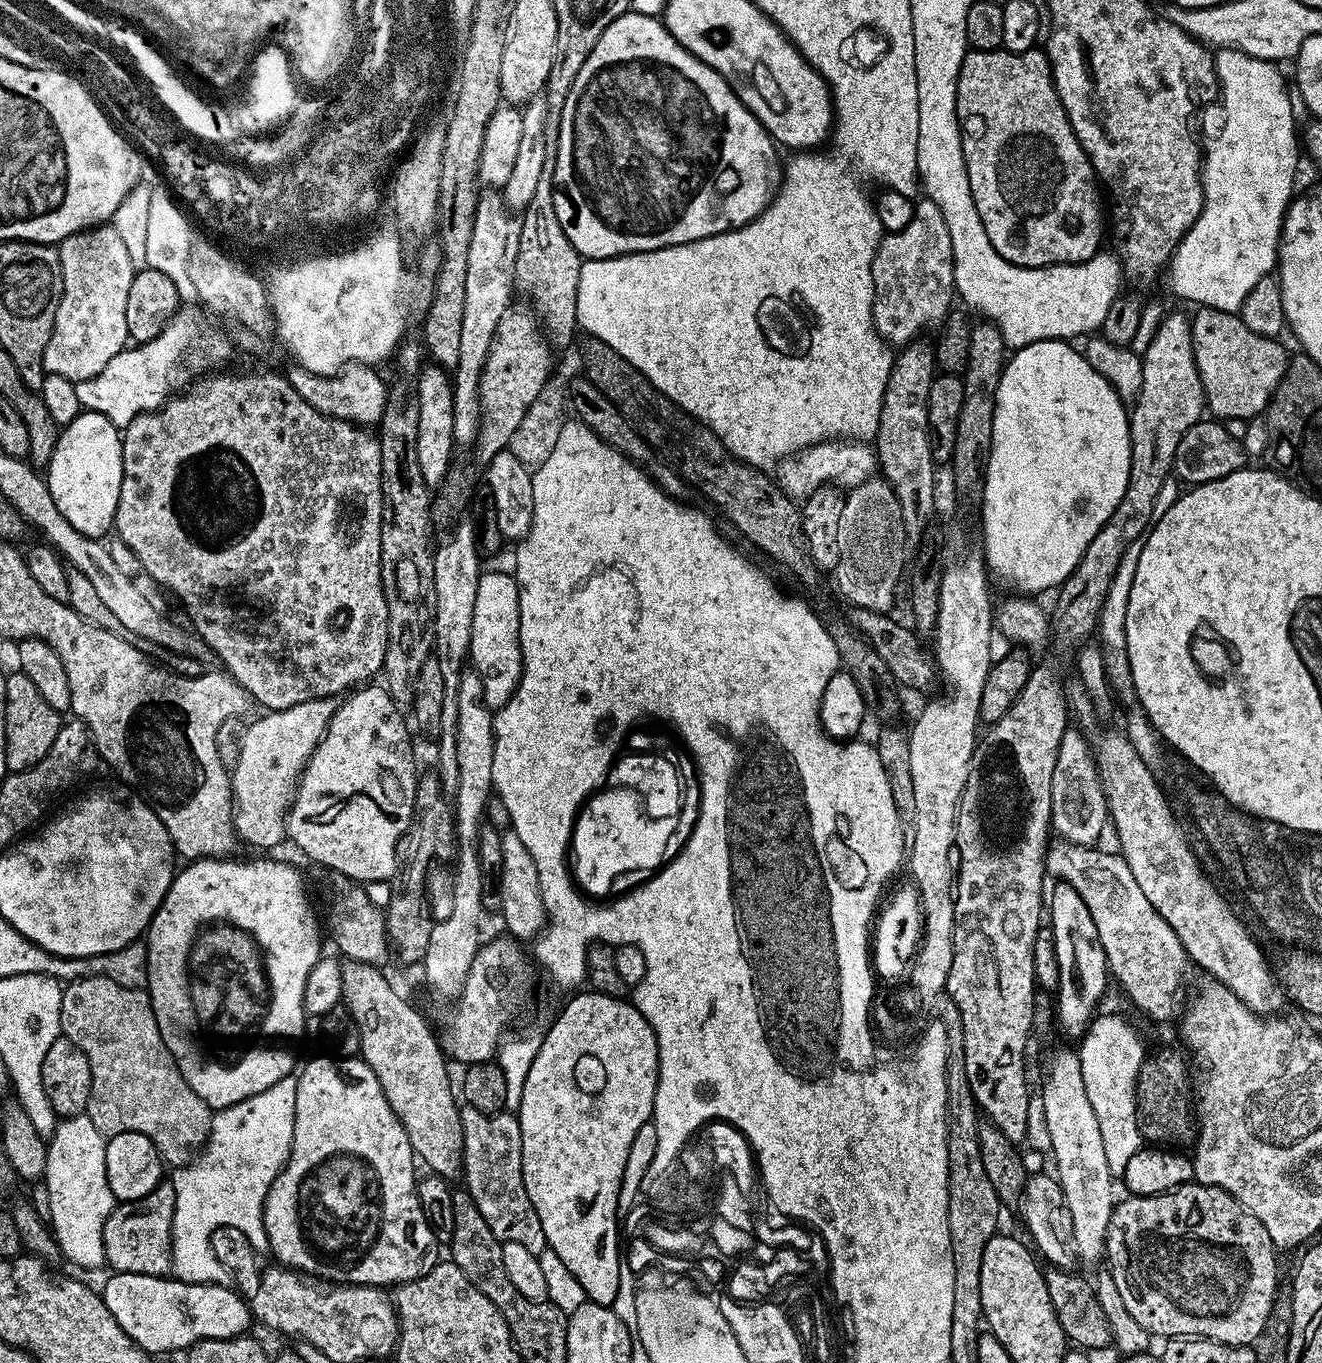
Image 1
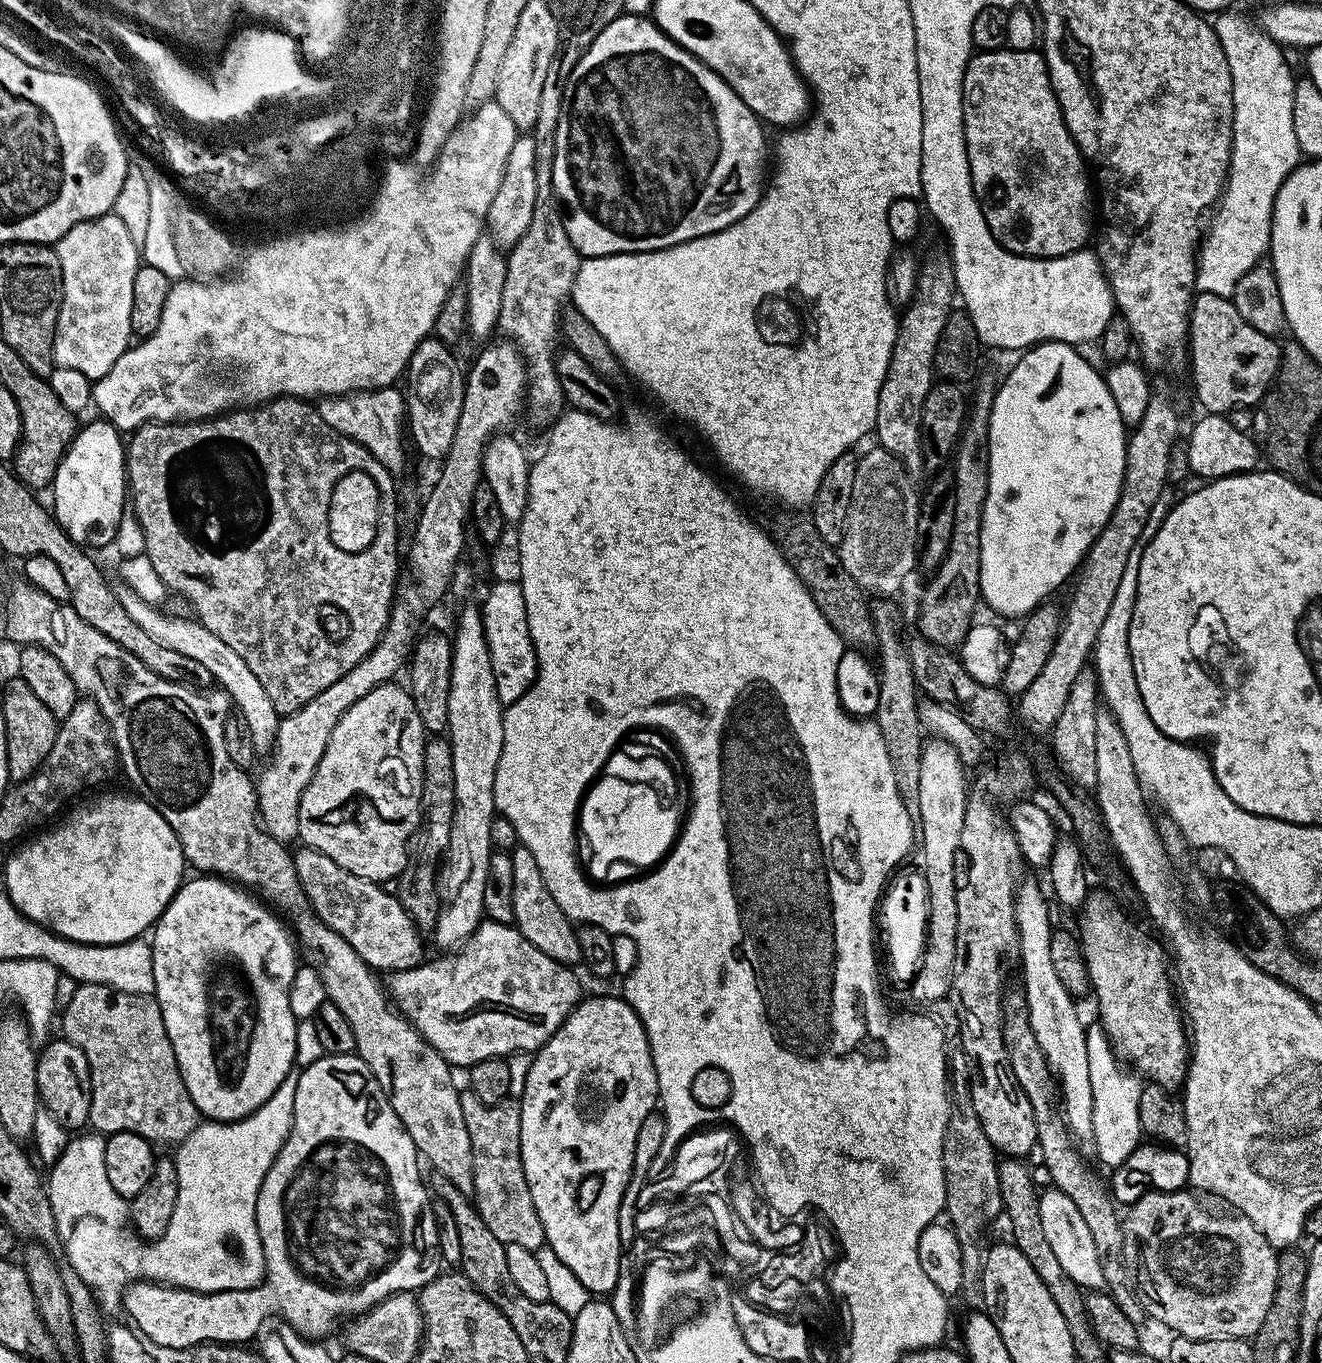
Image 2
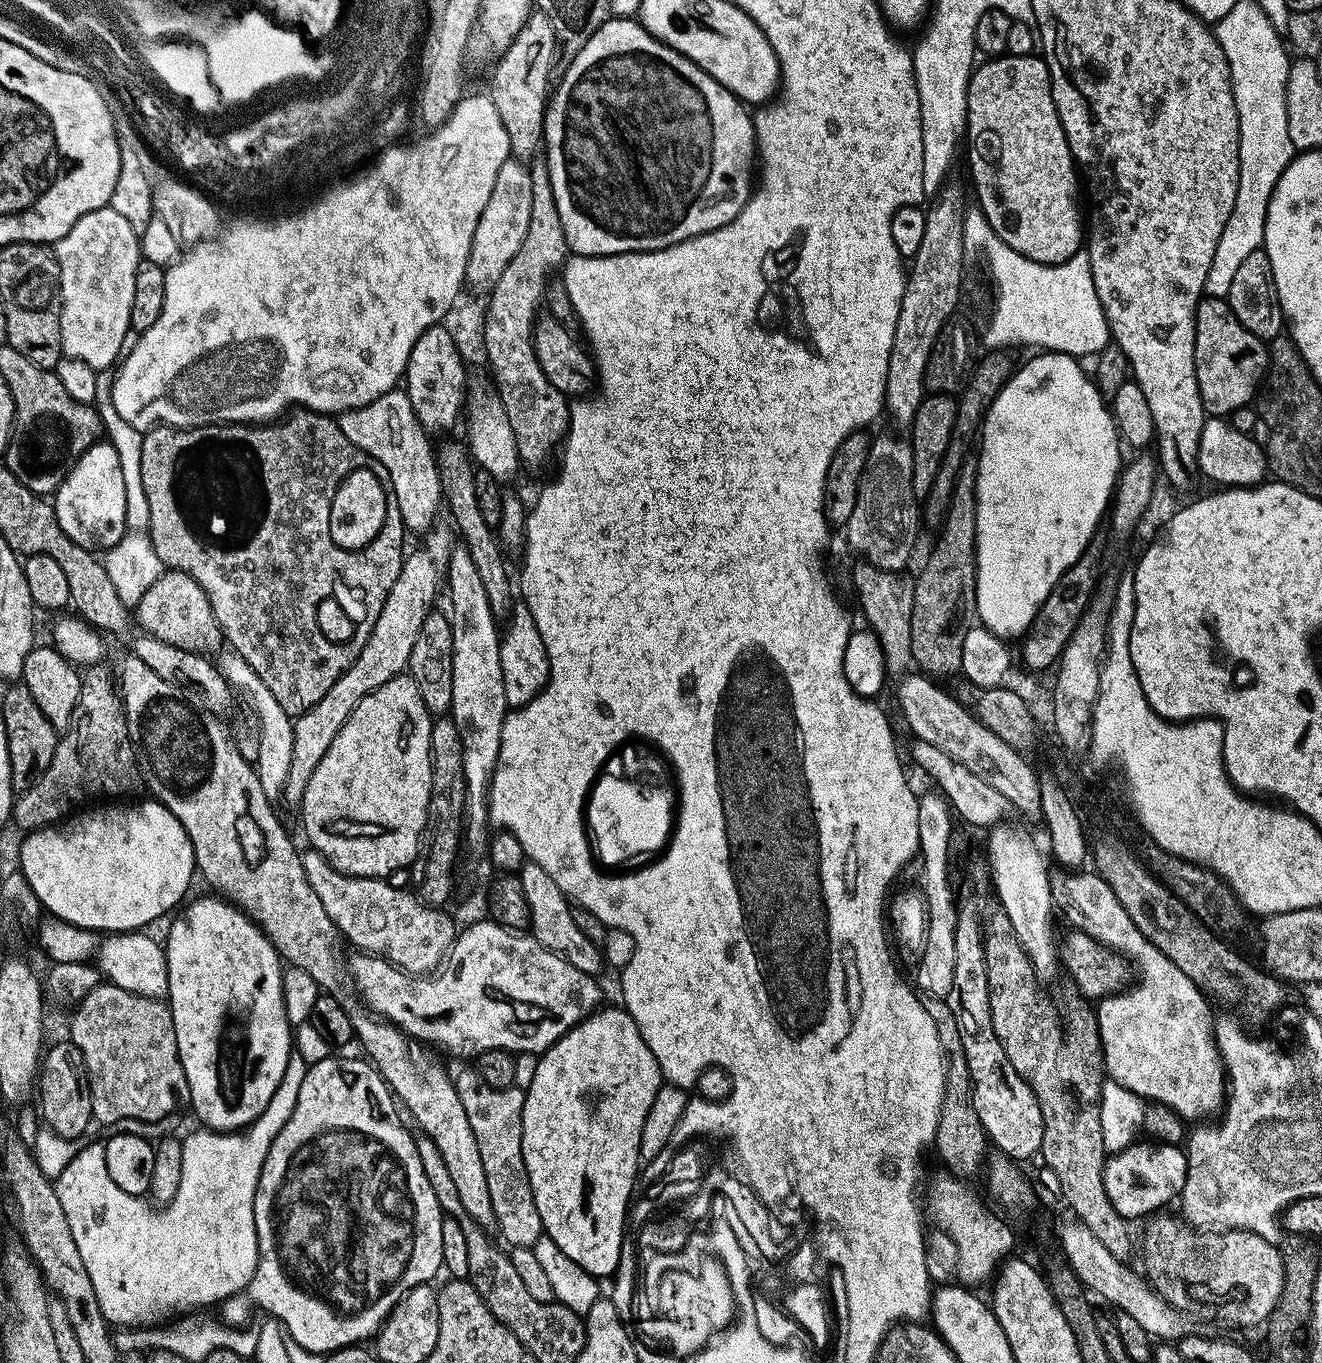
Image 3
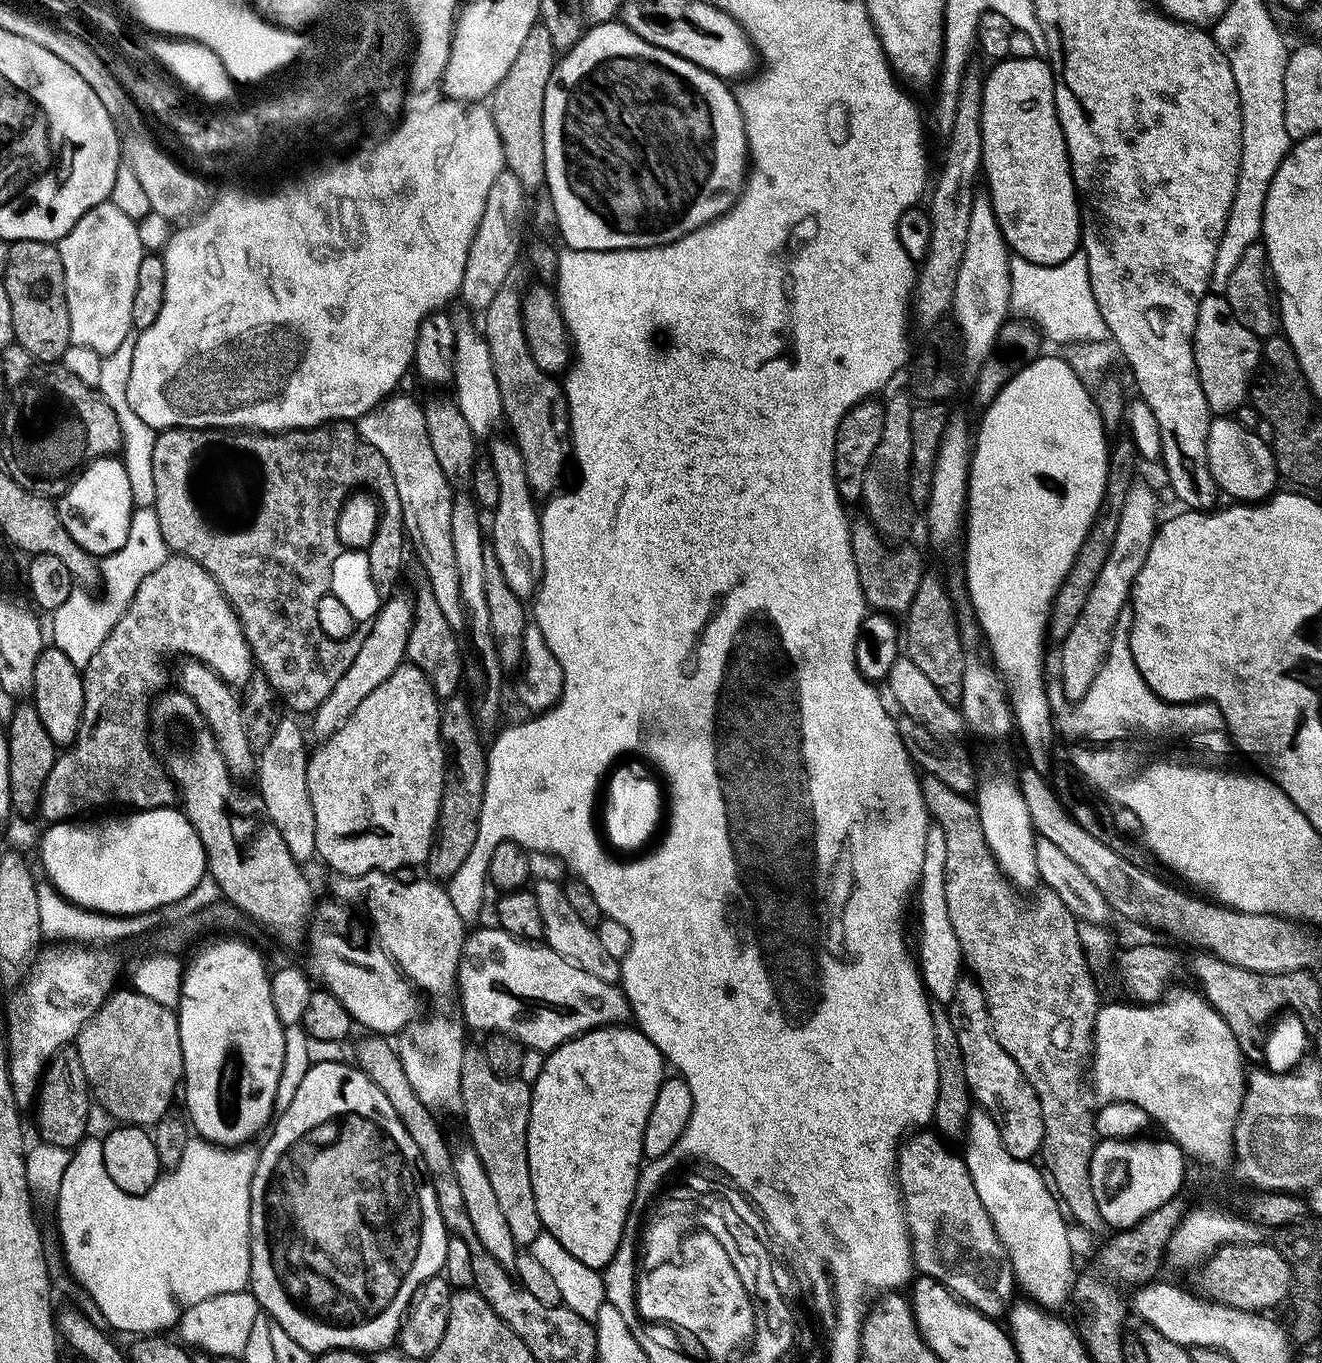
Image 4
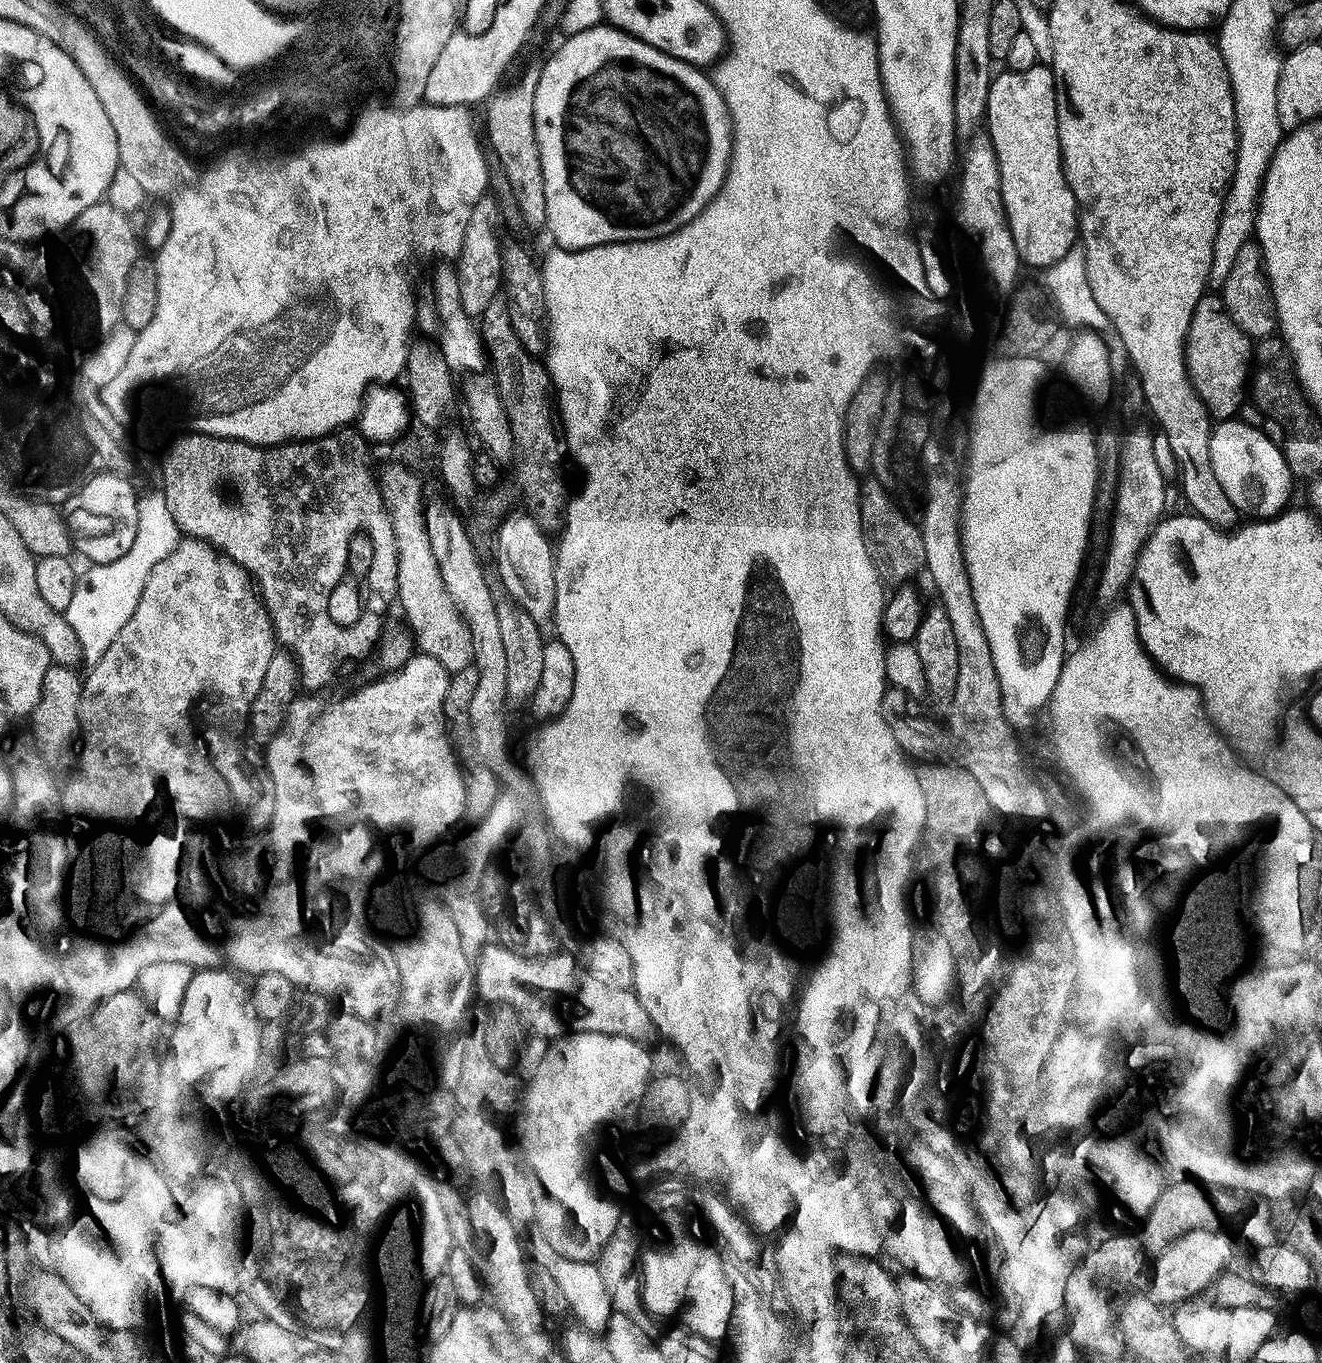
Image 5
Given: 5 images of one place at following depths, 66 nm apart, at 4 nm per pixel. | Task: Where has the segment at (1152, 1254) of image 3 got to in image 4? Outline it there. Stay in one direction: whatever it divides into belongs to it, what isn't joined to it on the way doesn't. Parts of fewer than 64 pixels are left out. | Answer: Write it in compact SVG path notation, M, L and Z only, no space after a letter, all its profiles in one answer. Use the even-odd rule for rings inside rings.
M1260 1243L1225 1244L1223 1248L1216 1249L1203 1261L1199 1269L1199 1291L1209 1301L1225 1304L1227 1308L1240 1308L1243 1312L1257 1314L1268 1310L1271 1304L1276 1304L1279 1300L1287 1301L1293 1285L1292 1268L1271 1243Z

